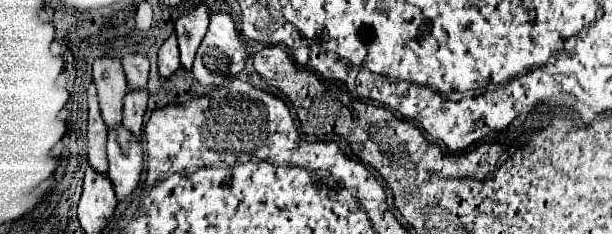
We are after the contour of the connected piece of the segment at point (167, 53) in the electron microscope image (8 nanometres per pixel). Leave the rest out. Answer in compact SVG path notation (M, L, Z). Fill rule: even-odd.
M172 35L170 39L164 41L164 45L158 51L158 73L160 77L168 79L178 69L180 69L180 53L178 53L176 35Z

